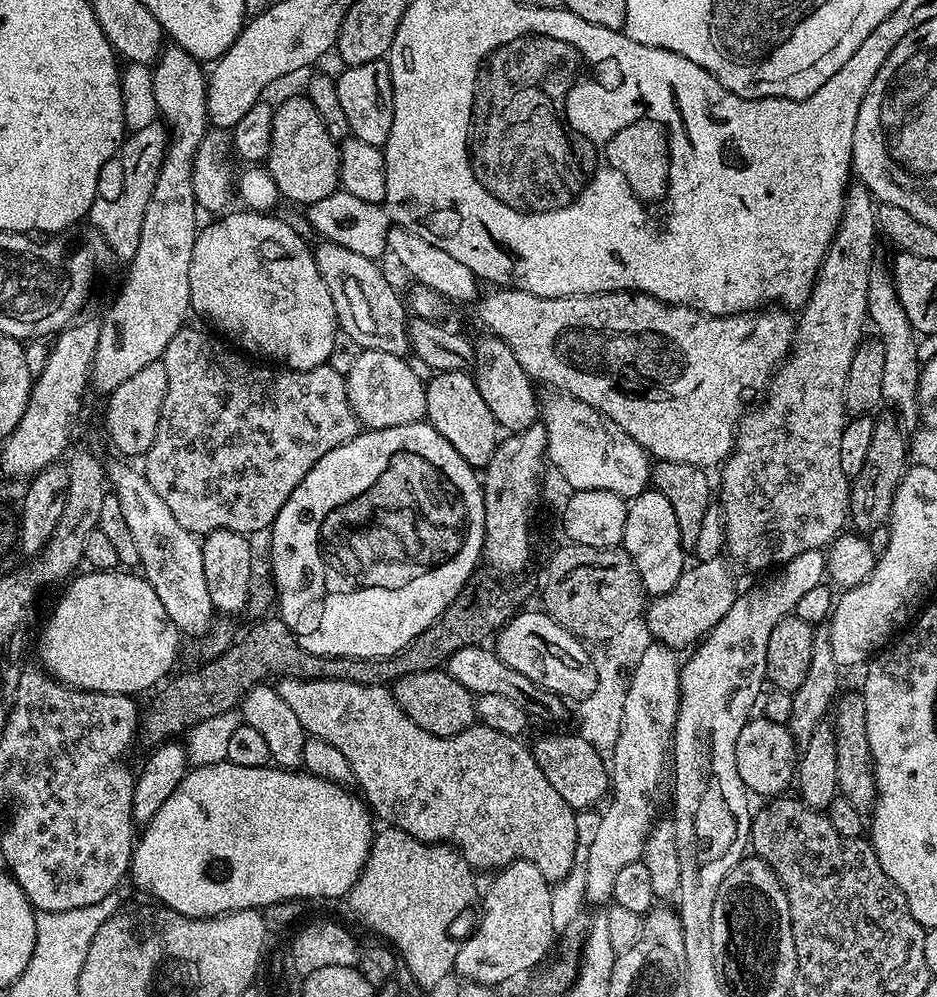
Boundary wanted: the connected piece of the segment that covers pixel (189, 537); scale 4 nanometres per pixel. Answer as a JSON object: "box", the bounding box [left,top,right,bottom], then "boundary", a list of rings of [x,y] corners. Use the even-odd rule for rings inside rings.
{"box":[106,462,214,637],"boundary":[[[120,462],[124,464],[109,463],[106,468],[106,480],[110,485],[111,495],[118,498],[118,506],[122,506],[122,515],[126,517],[126,527],[130,529],[130,534],[134,537],[134,543],[138,546],[138,558],[140,559],[138,568],[144,579],[150,582],[150,586],[154,586],[154,594],[158,594],[158,599],[161,600],[163,608],[166,609],[166,614],[170,614],[170,622],[174,622],[174,626],[179,628],[185,637],[200,636],[212,624],[212,616],[214,617],[214,609],[210,602],[210,590],[206,590],[206,570],[202,570],[202,550],[200,549],[201,541],[174,519],[174,514],[170,514],[170,510],[166,506],[166,502],[162,502],[162,497],[154,491],[154,486],[150,486],[150,482],[144,477],[143,471],[139,467],[131,468],[131,463]]]}

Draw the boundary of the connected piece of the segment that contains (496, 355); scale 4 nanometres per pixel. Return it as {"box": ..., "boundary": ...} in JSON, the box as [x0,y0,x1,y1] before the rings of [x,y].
{"box":[474,334,538,434],"boundary":[[[484,334],[481,340],[475,341],[475,345],[474,379],[478,386],[478,394],[482,394],[490,414],[494,414],[497,425],[505,433],[511,434],[526,430],[537,423],[538,396],[536,400],[536,392],[532,389],[534,381],[526,374],[526,370],[522,370],[518,358],[514,358],[514,350],[510,350],[505,340],[491,334]]]}

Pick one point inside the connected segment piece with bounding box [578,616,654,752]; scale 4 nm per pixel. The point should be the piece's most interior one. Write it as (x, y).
(601, 714)

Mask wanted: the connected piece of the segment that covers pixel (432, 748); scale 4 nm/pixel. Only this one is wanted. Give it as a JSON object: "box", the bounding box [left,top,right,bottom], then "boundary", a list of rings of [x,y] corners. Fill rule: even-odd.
{"box":[275,678,578,882],"boundary":[[[284,678],[275,685],[275,689],[278,694],[282,694],[282,699],[289,704],[290,710],[294,710],[294,715],[297,716],[298,722],[302,722],[304,731],[309,737],[322,742],[330,742],[330,746],[335,746],[346,757],[346,762],[350,762],[352,780],[354,784],[357,784],[355,787],[362,793],[369,809],[379,819],[380,816],[384,819],[383,823],[385,825],[402,830],[427,844],[447,844],[460,851],[466,858],[466,862],[476,870],[481,870],[480,868],[499,870],[508,864],[514,863],[515,860],[529,860],[534,862],[534,866],[538,866],[538,870],[542,870],[542,874],[547,880],[555,882],[566,879],[572,873],[572,869],[577,867],[578,849],[576,843],[578,842],[578,830],[576,829],[576,812],[568,805],[566,798],[562,798],[562,794],[558,794],[558,790],[554,790],[554,786],[550,786],[550,782],[546,782],[546,774],[542,774],[538,762],[532,756],[531,747],[527,743],[524,745],[525,741],[523,739],[507,736],[498,730],[490,730],[490,726],[479,722],[466,730],[462,730],[462,734],[435,736],[426,730],[422,730],[422,726],[415,724],[396,705],[396,699],[392,697],[391,691],[384,686],[362,686],[345,680]]]}

